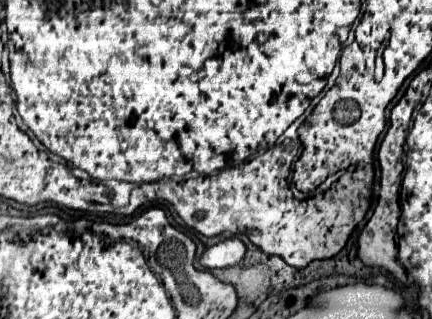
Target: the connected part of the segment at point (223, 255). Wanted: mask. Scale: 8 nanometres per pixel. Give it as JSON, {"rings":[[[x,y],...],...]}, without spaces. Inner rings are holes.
{"rings":[[[228,238],[222,240],[210,248],[204,250],[204,254],[200,256],[200,264],[204,268],[226,268],[226,266],[234,266],[242,260],[246,248],[238,238]]]}

